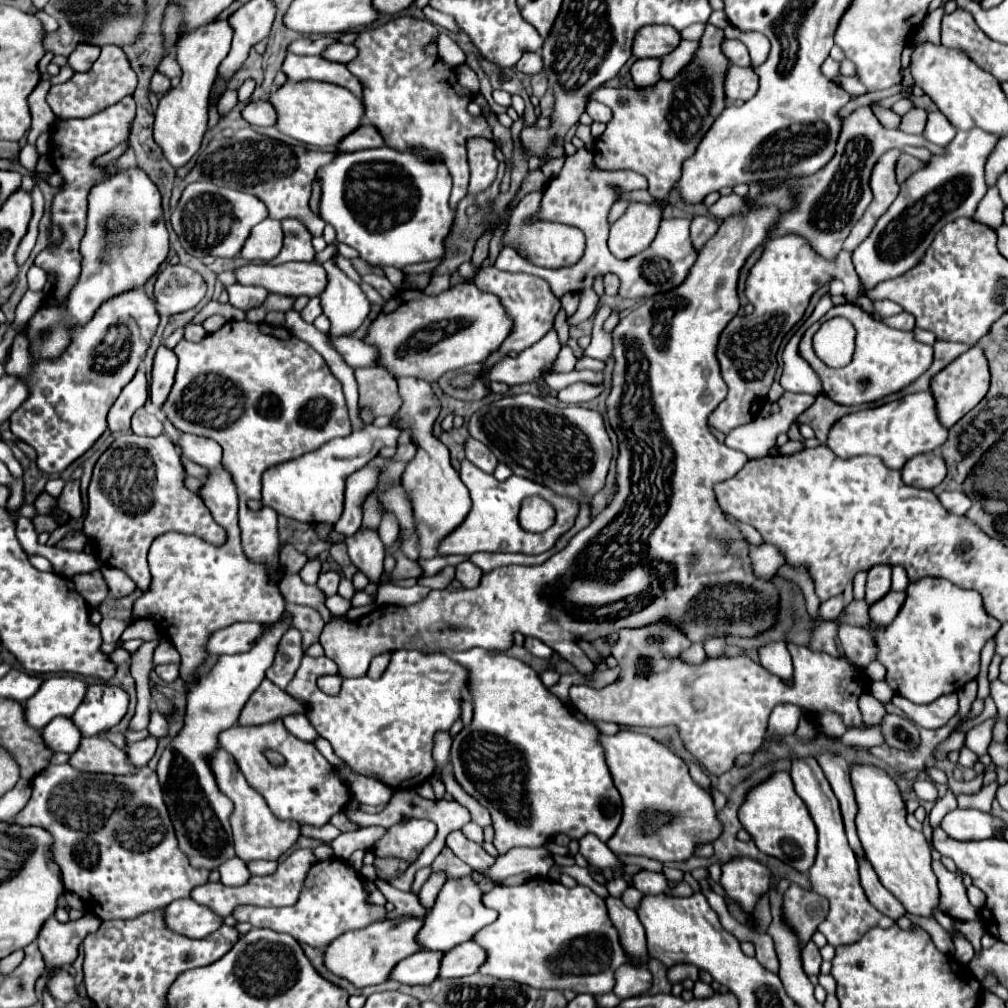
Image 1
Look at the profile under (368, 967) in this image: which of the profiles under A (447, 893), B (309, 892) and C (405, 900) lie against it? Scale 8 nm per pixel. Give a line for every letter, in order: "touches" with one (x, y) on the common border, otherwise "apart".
A: touches (416, 935)
B: touches (353, 930)
C: touches (405, 916)

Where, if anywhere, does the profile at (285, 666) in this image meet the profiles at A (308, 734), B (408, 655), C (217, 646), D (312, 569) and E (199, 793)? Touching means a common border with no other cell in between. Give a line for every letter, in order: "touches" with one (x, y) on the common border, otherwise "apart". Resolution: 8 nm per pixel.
A: apart
B: touches (295, 672)
C: apart
D: apart
E: touches (275, 651)

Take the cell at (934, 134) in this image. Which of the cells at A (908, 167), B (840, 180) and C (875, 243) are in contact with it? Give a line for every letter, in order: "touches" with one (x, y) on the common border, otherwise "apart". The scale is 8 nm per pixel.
A: apart
B: touches (932, 142)
C: touches (952, 139)

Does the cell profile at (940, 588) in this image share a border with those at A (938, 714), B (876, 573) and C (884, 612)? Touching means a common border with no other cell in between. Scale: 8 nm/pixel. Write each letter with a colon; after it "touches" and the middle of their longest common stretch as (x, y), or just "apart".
A: touches (923, 703)
B: touches (891, 578)
C: touches (902, 605)

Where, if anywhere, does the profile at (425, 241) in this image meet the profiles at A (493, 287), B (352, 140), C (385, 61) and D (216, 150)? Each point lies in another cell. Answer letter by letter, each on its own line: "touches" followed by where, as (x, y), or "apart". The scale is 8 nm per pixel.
A: apart
B: touches (360, 149)
C: touches (429, 160)
D: touches (326, 165)

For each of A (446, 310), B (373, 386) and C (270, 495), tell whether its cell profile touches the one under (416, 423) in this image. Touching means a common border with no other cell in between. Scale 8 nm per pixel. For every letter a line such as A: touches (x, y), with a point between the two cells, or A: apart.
A: touches (415, 377)
B: touches (399, 396)
C: touches (395, 427)

